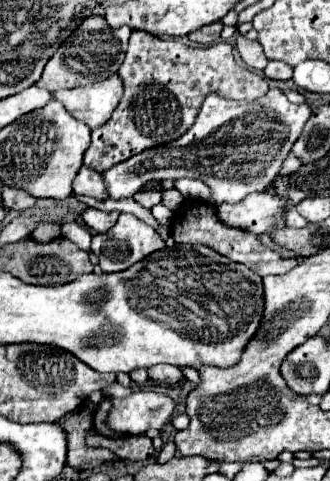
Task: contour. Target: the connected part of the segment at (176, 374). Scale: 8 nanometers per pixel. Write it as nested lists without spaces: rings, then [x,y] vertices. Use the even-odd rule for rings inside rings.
[[[156,364],[148,370],[148,374],[154,382],[162,382],[162,384],[178,384],[184,378],[182,370],[172,364]]]

